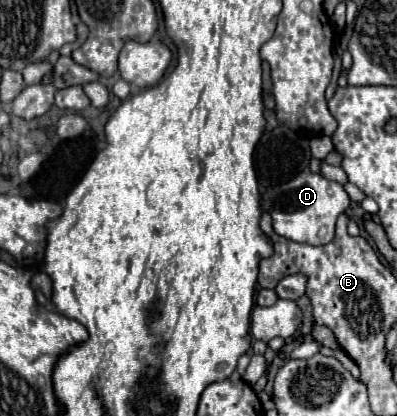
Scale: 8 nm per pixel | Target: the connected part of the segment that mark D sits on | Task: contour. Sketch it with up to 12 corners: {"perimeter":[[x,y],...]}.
{"perimeter":[[301,173],[267,187],[277,235],[327,245],[349,207],[343,185]]}

